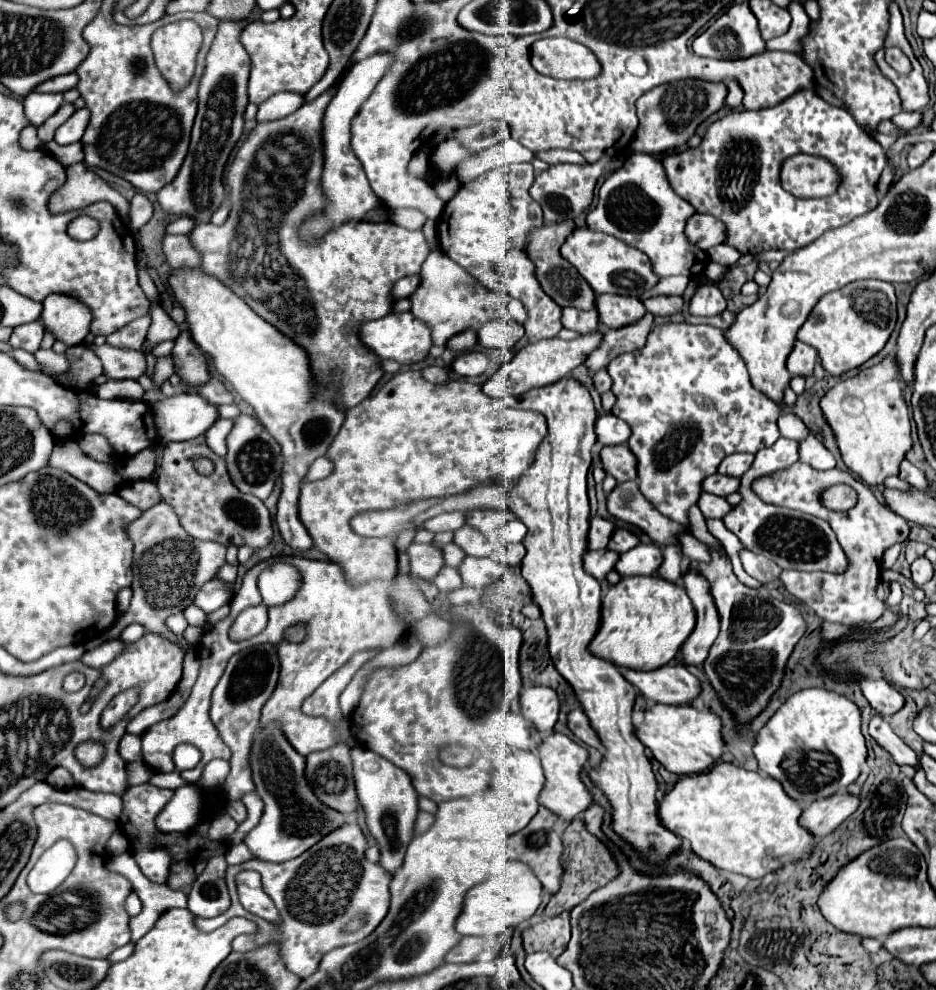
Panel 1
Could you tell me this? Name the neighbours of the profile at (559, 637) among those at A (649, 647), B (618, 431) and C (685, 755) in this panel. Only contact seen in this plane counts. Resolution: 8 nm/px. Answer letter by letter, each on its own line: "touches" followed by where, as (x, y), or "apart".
A: touches (596, 634)
B: touches (595, 431)
C: touches (639, 740)

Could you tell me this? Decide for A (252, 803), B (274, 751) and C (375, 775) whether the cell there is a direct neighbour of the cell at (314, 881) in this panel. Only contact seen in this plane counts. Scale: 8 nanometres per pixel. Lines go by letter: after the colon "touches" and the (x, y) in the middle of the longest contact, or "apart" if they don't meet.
A: apart
B: touches (307, 849)
C: touches (384, 869)

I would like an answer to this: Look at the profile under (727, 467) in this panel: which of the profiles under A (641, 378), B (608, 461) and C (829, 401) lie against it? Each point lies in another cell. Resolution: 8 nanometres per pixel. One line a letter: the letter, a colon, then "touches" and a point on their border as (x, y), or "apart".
A: touches (733, 453)
B: apart
C: apart

